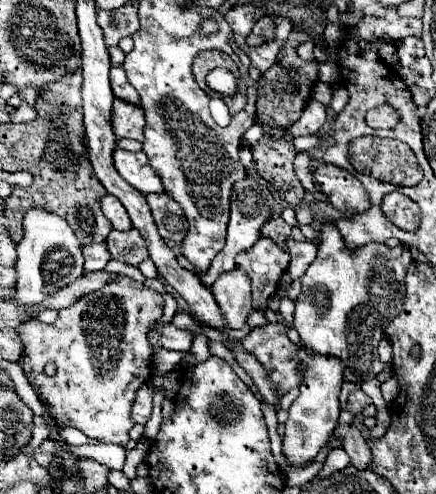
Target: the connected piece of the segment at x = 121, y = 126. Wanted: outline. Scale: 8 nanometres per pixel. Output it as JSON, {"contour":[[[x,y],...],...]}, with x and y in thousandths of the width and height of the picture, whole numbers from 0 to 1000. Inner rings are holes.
{"contour":[[[271,196],[261,200],[257,213],[257,261],[261,273],[275,277],[298,277],[298,281],[317,281],[330,285],[330,229],[317,213],[298,213],[294,204],[271,204]]]}

